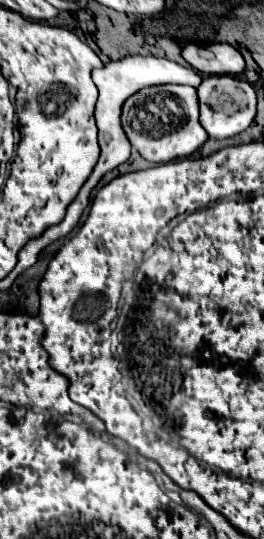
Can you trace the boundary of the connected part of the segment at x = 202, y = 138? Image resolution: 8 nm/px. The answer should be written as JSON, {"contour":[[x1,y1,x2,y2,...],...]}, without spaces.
{"contour":[[151,86,143,88,123,104,123,128,131,144,145,160,169,162,197,152,209,138,199,122,199,98,193,86]]}

